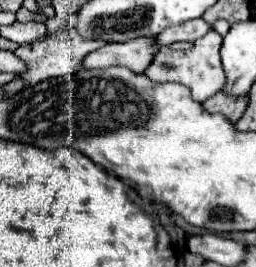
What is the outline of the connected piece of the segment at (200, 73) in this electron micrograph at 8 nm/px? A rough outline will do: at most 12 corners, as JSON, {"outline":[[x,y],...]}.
{"outline":[[222,36],[154,54],[146,76],[178,82],[196,102],[222,90]]}

